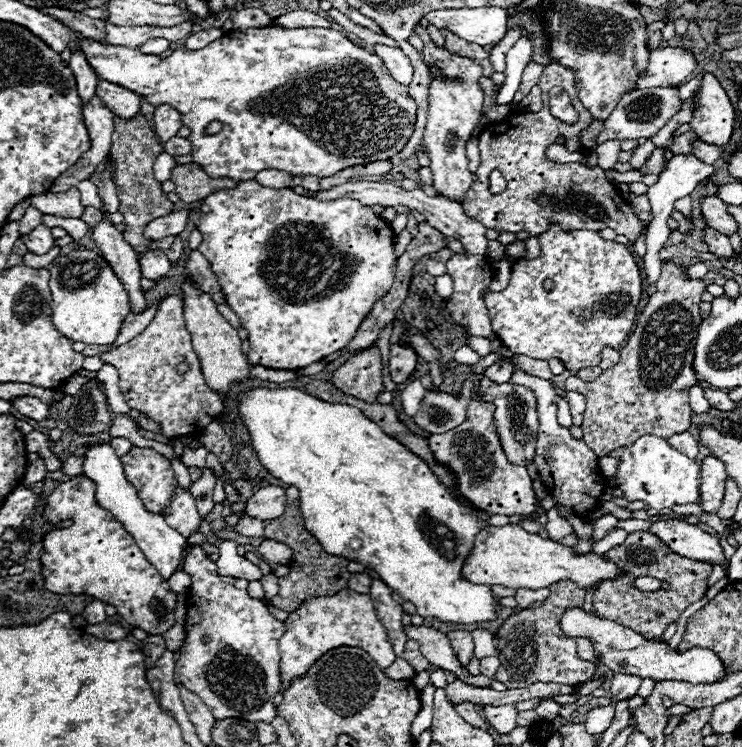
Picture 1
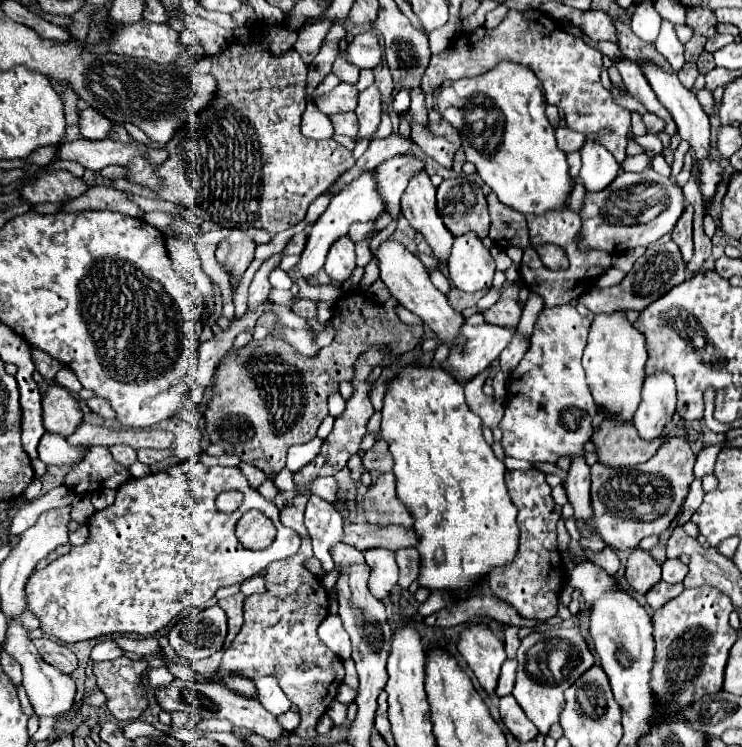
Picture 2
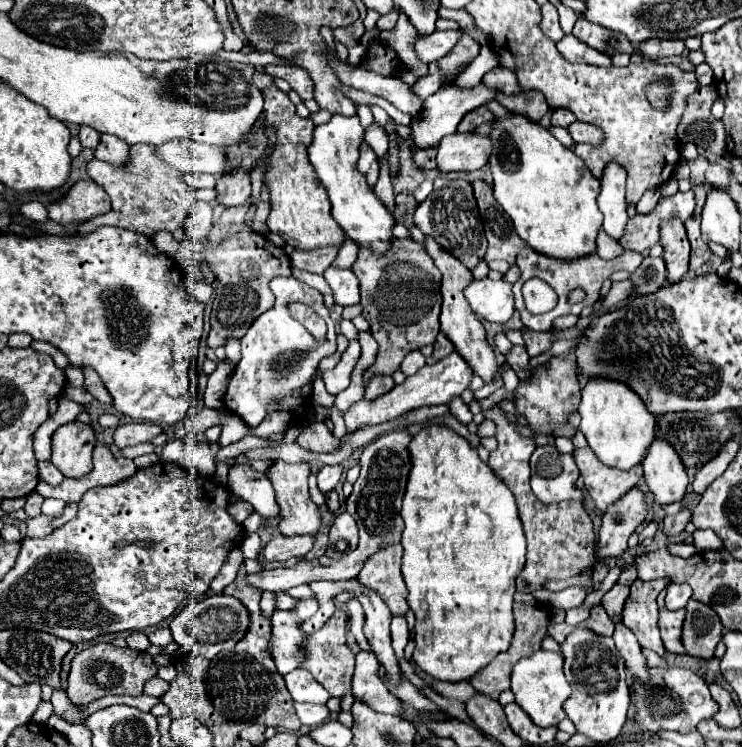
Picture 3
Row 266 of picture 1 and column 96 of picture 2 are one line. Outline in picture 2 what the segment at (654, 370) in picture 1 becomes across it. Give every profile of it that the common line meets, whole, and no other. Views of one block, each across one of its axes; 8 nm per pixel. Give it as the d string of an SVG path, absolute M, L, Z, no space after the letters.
M128 656L110 660L110 662L94 662L92 672L96 676L96 684L104 692L106 708L110 710L110 714L116 720L120 720L120 722L136 720L148 708L148 698L144 698L146 696L146 684L144 684L146 668L148 668L148 662L144 658L142 660L132 660Z

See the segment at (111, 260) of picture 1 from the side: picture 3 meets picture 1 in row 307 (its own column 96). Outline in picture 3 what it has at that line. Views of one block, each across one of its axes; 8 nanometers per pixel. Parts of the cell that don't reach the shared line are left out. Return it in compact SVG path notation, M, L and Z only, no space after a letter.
M80 126L80 134L78 134L80 142L84 148L96 148L100 142L100 132L92 130L90 126Z

